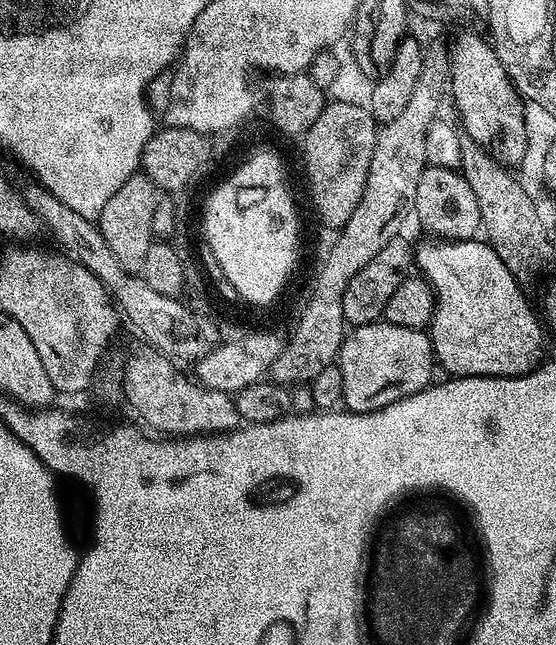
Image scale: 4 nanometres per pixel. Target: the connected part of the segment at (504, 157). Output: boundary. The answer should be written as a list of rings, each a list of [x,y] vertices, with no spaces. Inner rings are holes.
[[[460,32],[451,41],[448,53],[452,71],[450,96],[452,92],[456,112],[464,119],[462,128],[467,139],[473,140],[479,148],[489,152],[500,164],[513,166],[528,152],[525,105],[492,44],[484,36],[483,38],[476,32]]]

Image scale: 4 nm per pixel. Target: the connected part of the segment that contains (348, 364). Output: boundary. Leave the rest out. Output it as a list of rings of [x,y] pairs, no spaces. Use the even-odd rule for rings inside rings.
[[[385,322],[357,324],[345,335],[338,357],[343,407],[350,412],[373,412],[418,394],[431,382],[433,363],[432,338],[427,331]]]

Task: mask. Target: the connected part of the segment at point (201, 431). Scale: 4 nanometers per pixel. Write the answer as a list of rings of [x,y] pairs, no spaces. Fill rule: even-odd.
[[[148,351],[141,356],[130,357],[128,365],[123,365],[122,373],[127,406],[132,407],[153,428],[153,433],[168,438],[215,436],[217,432],[233,432],[241,427],[241,416],[235,399],[229,393],[202,386],[189,373],[187,376],[179,372],[169,357]]]

